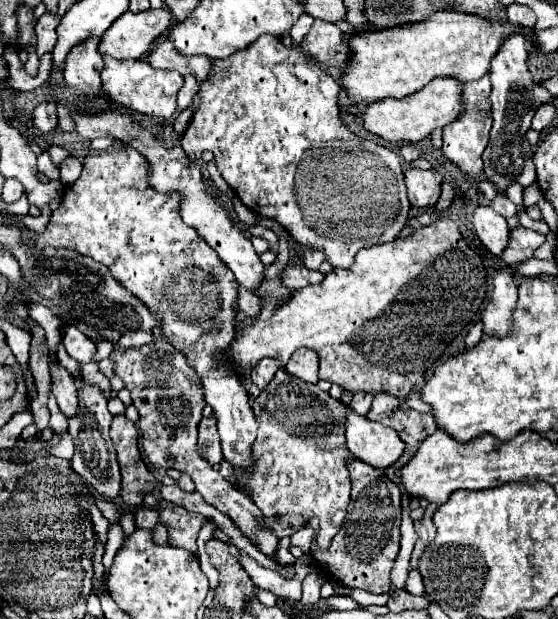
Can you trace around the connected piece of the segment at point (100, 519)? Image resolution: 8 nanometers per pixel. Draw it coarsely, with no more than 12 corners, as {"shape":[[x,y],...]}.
{"shape":[[87,495],[89,512],[98,539],[106,546],[110,522],[95,506],[95,496]]}

